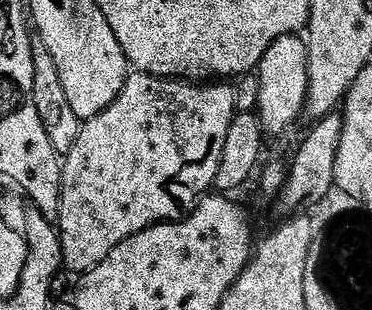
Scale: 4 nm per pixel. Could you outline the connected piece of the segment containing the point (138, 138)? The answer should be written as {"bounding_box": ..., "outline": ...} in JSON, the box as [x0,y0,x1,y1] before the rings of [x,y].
{"bounding_box":[55,73,237,276],"outline":[[[130,73],[121,95],[102,114],[82,125],[75,148],[64,155],[61,203],[55,216],[55,225],[61,235],[64,269],[84,276],[103,264],[123,240],[161,222],[180,222],[188,218],[198,202],[214,189],[227,132],[237,113],[236,92],[232,85],[194,84],[189,80]]]}

